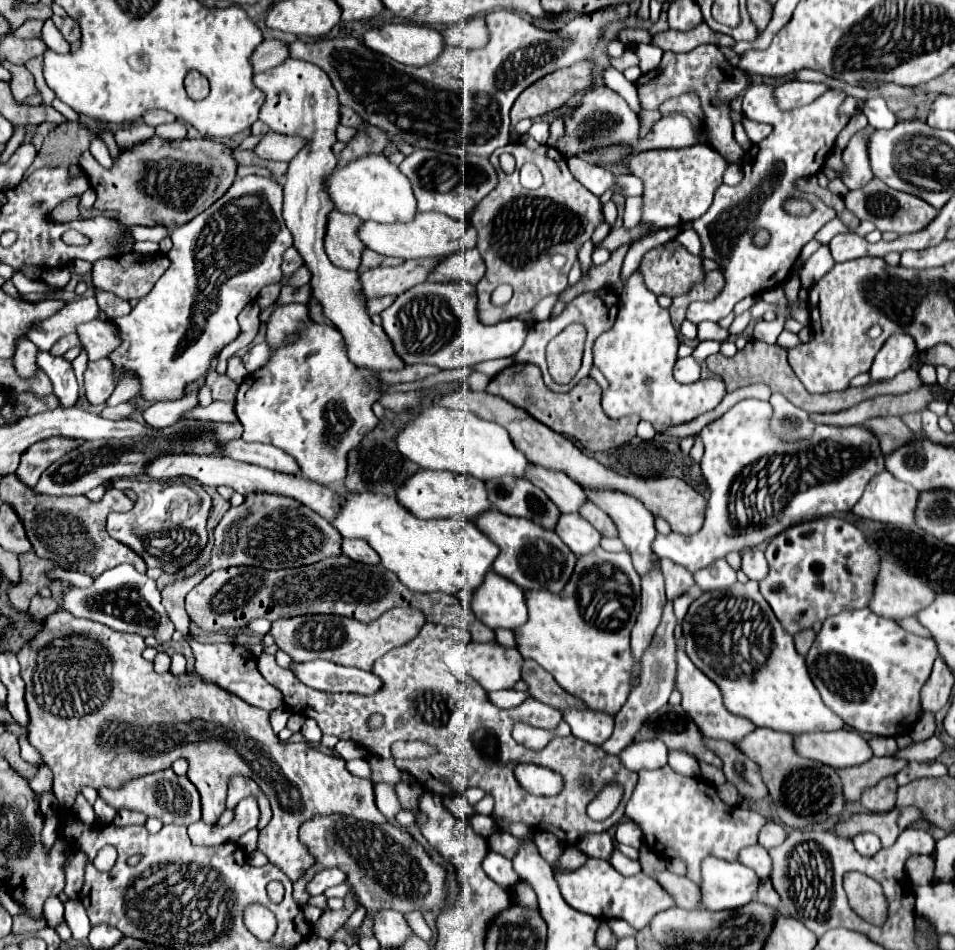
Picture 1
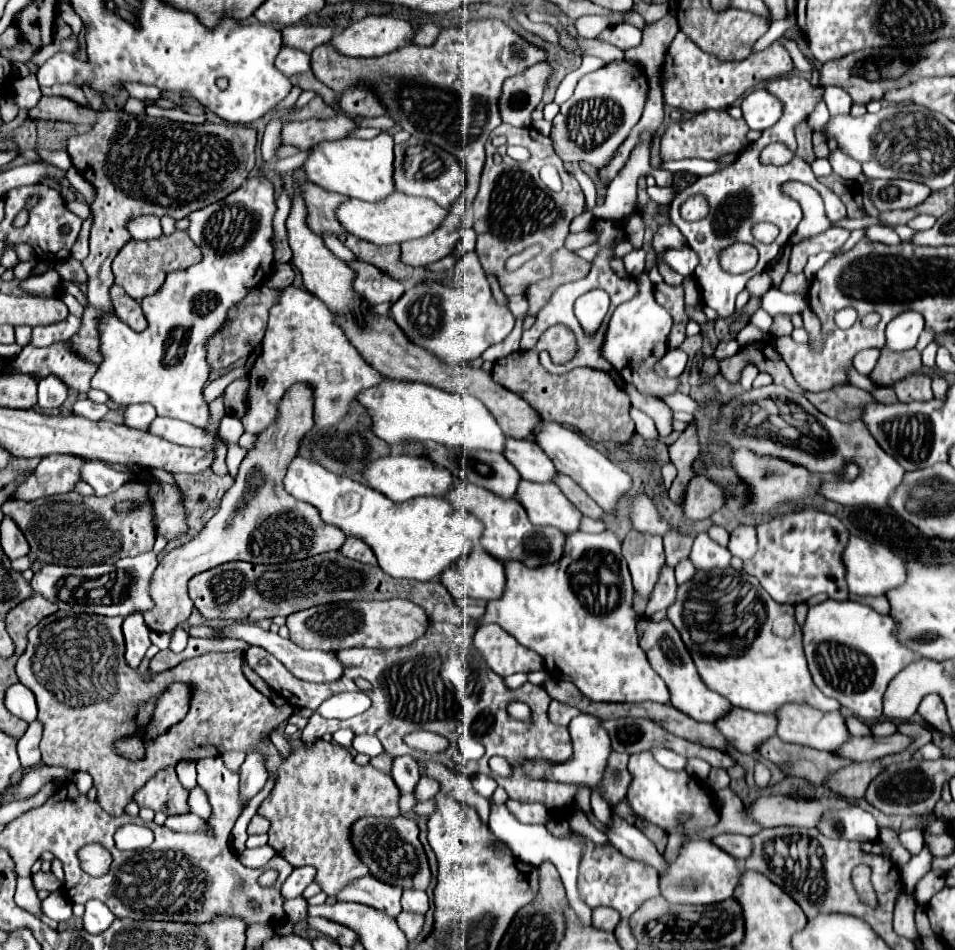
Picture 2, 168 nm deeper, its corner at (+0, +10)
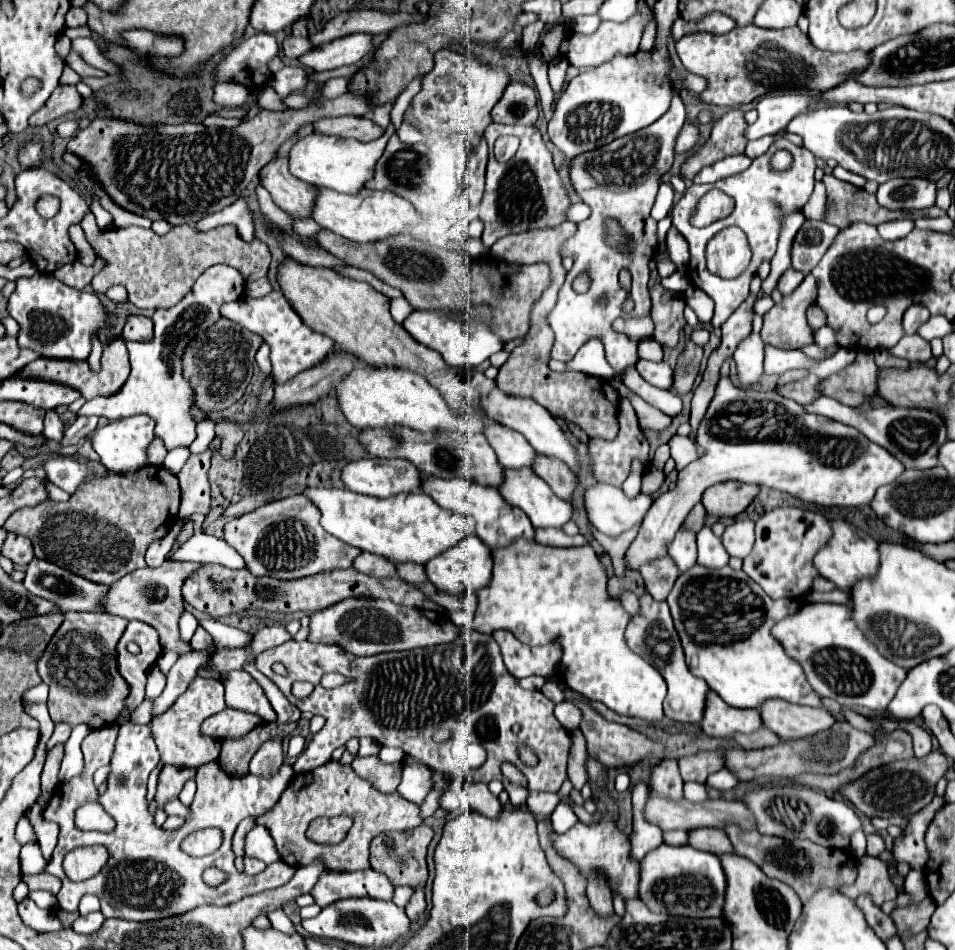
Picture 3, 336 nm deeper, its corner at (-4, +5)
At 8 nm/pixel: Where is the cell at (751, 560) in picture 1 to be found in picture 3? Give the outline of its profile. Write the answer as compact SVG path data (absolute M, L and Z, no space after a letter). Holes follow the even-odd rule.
M737 520L725 528L723 546L729 552L729 556L745 558L753 550L753 542L755 542L755 534L751 520Z

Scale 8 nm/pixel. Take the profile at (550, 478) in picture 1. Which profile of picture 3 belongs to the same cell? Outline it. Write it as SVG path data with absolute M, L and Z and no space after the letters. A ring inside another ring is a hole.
M495 424L491 428L485 428L485 438L489 440L503 468L511 468L511 470L533 468L535 458L539 456L535 448L525 440L525 436L521 436L517 430L511 430L507 426Z

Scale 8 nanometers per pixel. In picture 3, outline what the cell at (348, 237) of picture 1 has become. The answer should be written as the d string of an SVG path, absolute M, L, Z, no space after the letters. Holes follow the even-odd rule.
M277 158L259 174L263 186L271 192L273 202L295 218L311 218L319 188L305 184L289 172L287 158Z

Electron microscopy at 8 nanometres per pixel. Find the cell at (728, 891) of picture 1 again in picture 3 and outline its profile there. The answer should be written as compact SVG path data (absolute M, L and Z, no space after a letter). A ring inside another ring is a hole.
M661 844L657 850L649 852L641 862L643 862L643 872L641 872L641 882L639 882L639 900L645 902L653 912L667 912L673 916L703 916L703 918L723 914L727 878L725 878L719 856L711 852L695 850L693 846Z

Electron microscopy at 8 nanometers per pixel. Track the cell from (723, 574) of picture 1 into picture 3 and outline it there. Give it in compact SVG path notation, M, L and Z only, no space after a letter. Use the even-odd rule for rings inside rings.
M703 528L697 534L697 548L699 548L699 558L697 564L705 568L723 568L729 562L729 554L723 548L721 540L711 532L711 528Z

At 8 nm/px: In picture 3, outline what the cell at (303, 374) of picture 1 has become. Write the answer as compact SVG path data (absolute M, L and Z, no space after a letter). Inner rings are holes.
M273 290L271 294L267 294L263 298L247 296L247 298L239 298L239 300L231 302L231 304L225 304L221 316L235 320L237 324L241 324L243 328L249 328L251 332L257 332L269 344L271 364L273 364L271 376L273 376L275 384L289 382L299 372L321 364L323 360L327 360L327 356L331 356L339 350L339 346L331 338L313 332L295 312L291 302L283 296L283 292L279 292L279 290Z

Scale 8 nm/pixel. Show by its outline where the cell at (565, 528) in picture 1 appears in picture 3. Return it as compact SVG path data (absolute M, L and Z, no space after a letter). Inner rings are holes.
M507 470L507 484L499 492L511 506L521 508L535 528L561 528L573 518L573 506L557 498L537 474Z

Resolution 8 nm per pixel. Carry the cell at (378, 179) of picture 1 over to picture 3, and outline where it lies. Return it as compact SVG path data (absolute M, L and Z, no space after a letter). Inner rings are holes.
M389 126L385 134L373 142L359 142L351 138L337 138L337 136L323 136L323 134L309 134L303 140L297 140L289 154L289 170L299 180L313 184L317 188L329 188L343 194L359 194L365 184L373 178L375 166L385 152L393 128Z

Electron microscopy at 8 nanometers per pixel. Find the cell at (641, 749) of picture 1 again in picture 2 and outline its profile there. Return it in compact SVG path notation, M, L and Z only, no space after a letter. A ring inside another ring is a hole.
M653 749L651 753L653 753L655 759L657 759L663 767L667 767L667 769L681 771L681 769L687 767L687 759L681 757L681 755L677 755L677 753L673 753L673 751L667 751L667 749Z

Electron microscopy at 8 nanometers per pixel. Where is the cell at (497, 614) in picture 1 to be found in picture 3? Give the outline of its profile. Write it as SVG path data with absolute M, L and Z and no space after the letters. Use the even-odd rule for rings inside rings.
M467 536L463 538L455 548L451 548L451 552L445 552L443 556L437 556L435 560L431 560L431 564L427 564L425 568L429 580L435 584L437 590L449 592L449 594L461 594L461 592L479 592L481 588L489 586L491 576L493 576L493 556L491 550L475 536Z

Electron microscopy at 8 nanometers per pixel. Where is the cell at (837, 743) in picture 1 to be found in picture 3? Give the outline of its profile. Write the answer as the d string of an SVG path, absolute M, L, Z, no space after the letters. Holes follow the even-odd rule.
M767 700L761 704L763 724L783 740L809 738L829 730L835 718L823 708L799 706L785 700Z

